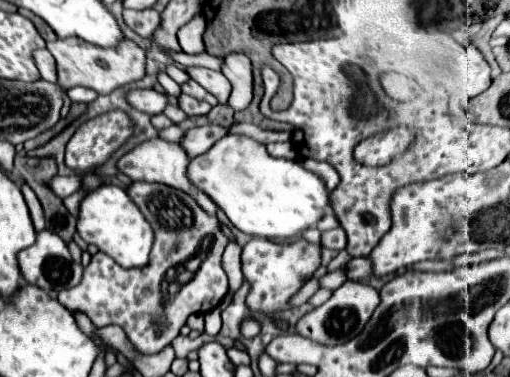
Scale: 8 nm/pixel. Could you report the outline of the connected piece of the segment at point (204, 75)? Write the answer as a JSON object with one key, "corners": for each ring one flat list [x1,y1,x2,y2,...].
{"corners":[[185,68,185,72,189,74,191,80,195,80,197,84,201,84,207,92,211,92,219,104,225,104,227,98,229,98,229,92,231,92,231,86,227,82,227,78,221,74,221,72,215,72,215,70,207,70,207,68]]}

